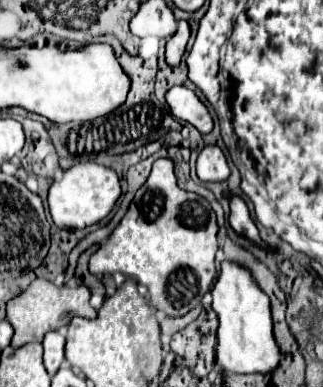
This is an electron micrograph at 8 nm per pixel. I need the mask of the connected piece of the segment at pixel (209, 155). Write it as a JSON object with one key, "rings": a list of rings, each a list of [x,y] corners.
{"rings":[[[208,145],[202,149],[196,161],[196,171],[200,181],[204,183],[216,183],[216,181],[226,181],[230,177],[230,167],[228,161],[222,153],[220,147]]]}

